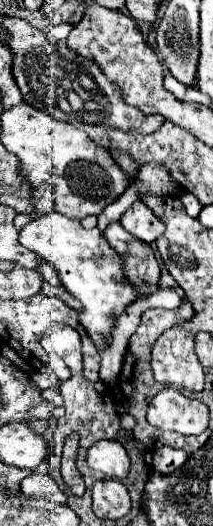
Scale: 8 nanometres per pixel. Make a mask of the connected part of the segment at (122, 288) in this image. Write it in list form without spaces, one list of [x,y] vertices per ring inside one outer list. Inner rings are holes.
[[[55,210],[43,218],[33,218],[19,232],[19,242],[57,268],[65,290],[81,302],[81,310],[77,312],[79,324],[85,328],[97,350],[103,350],[113,336],[111,330],[115,328],[117,318],[139,298],[139,292],[123,274],[121,256],[111,250],[99,228],[85,230],[77,220],[65,218]]]

